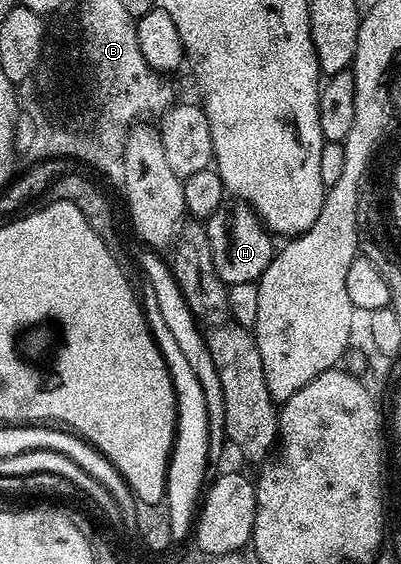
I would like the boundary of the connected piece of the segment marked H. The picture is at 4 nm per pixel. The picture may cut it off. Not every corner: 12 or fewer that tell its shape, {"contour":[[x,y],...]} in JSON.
{"contour":[[245,201],[205,220],[222,282],[255,283],[276,243]]}

